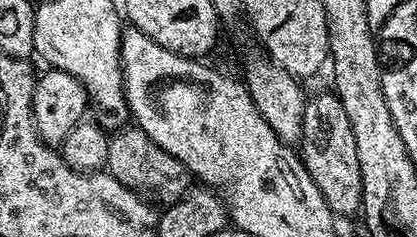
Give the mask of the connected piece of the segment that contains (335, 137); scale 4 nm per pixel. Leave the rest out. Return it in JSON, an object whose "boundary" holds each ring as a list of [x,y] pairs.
{"boundary":[[[328,91],[323,97],[315,97],[312,101],[310,98],[305,117],[299,142],[300,162],[321,190],[332,214],[356,216],[363,204],[363,186],[356,141],[345,107],[337,95]]]}

